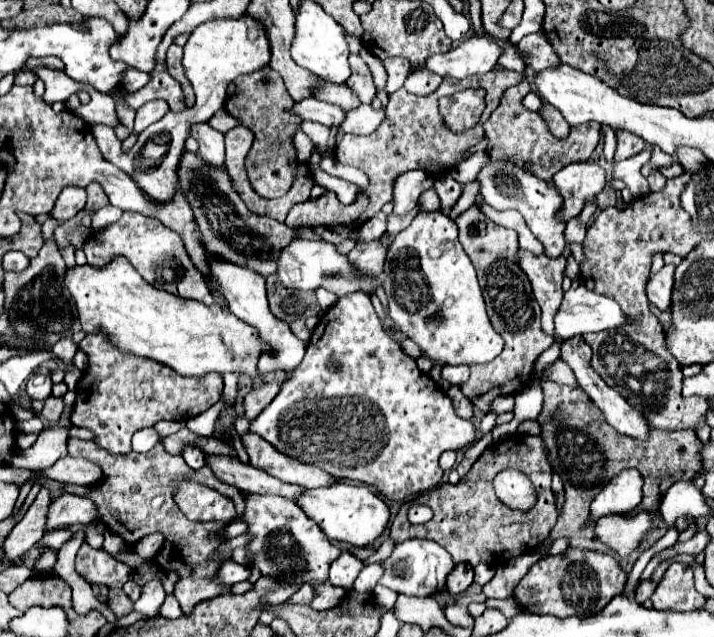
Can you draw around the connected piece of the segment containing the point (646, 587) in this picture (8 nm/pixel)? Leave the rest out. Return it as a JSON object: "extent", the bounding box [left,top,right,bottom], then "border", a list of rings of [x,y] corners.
{"extent":[636,580,656,604],"border":[[[650,580],[640,582],[640,586],[638,586],[638,594],[636,594],[636,602],[638,602],[638,604],[644,604],[644,602],[652,596],[654,588],[656,588],[656,584],[652,584]]]}

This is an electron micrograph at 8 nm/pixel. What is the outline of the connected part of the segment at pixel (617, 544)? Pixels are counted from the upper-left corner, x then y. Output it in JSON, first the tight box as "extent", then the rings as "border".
{"extent":[596,514,660,558],"border":[[[624,514],[604,516],[598,518],[596,534],[606,546],[618,552],[620,558],[628,558],[628,554],[640,544],[640,538],[656,526],[656,518],[660,518],[660,514],[636,514],[634,518],[626,518]]]}

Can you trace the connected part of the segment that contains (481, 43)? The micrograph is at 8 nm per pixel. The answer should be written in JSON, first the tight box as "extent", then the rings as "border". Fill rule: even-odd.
{"extent":[426,34,502,78],"border":[[[472,34],[450,52],[430,58],[426,70],[432,70],[440,76],[450,74],[454,78],[468,78],[474,74],[490,72],[496,66],[500,54],[502,48],[494,38]]]}

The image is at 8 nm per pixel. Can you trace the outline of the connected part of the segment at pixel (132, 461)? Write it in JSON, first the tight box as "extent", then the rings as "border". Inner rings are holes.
{"extent":[64,438,246,612],"border":[[[70,438],[68,448],[92,448],[92,460],[102,466],[104,474],[110,474],[110,478],[100,480],[100,484],[64,486],[64,492],[90,498],[96,504],[96,520],[104,522],[106,528],[110,528],[112,532],[122,536],[124,544],[130,544],[128,554],[114,556],[118,562],[130,566],[132,570],[138,570],[148,558],[134,554],[132,544],[140,542],[148,534],[160,532],[164,536],[164,544],[158,550],[158,554],[150,556],[150,560],[154,564],[158,564],[158,568],[162,572],[176,572],[178,574],[180,580],[174,586],[174,594],[176,594],[182,608],[190,608],[190,612],[192,612],[192,608],[198,602],[216,598],[224,592],[230,592],[228,584],[214,580],[218,568],[224,562],[224,558],[216,556],[216,550],[224,542],[224,528],[228,526],[228,522],[190,522],[190,520],[186,520],[184,514],[180,512],[180,508],[172,502],[172,490],[176,488],[176,482],[182,482],[182,480],[208,482],[208,486],[214,484],[212,488],[224,488],[224,496],[234,500],[236,514],[242,516],[246,506],[244,506],[242,492],[236,486],[220,482],[208,466],[204,466],[200,470],[188,468],[188,464],[182,460],[182,456],[170,456],[162,448],[160,442],[146,454],[136,454],[136,452],[112,454],[112,452],[100,448],[96,442],[80,440],[80,438]]]}

